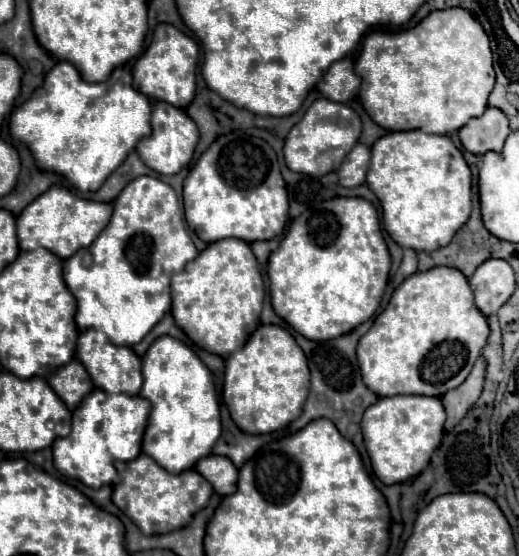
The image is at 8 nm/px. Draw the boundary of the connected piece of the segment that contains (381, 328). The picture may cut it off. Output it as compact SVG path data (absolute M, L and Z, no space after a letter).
M436 266L434 270L416 272L394 290L384 312L376 316L372 328L360 338L358 364L362 370L362 380L376 396L396 396L396 394L442 396L466 380L476 358L486 346L488 336L490 336L488 320L474 304L470 284L460 270L454 270L450 266Z

